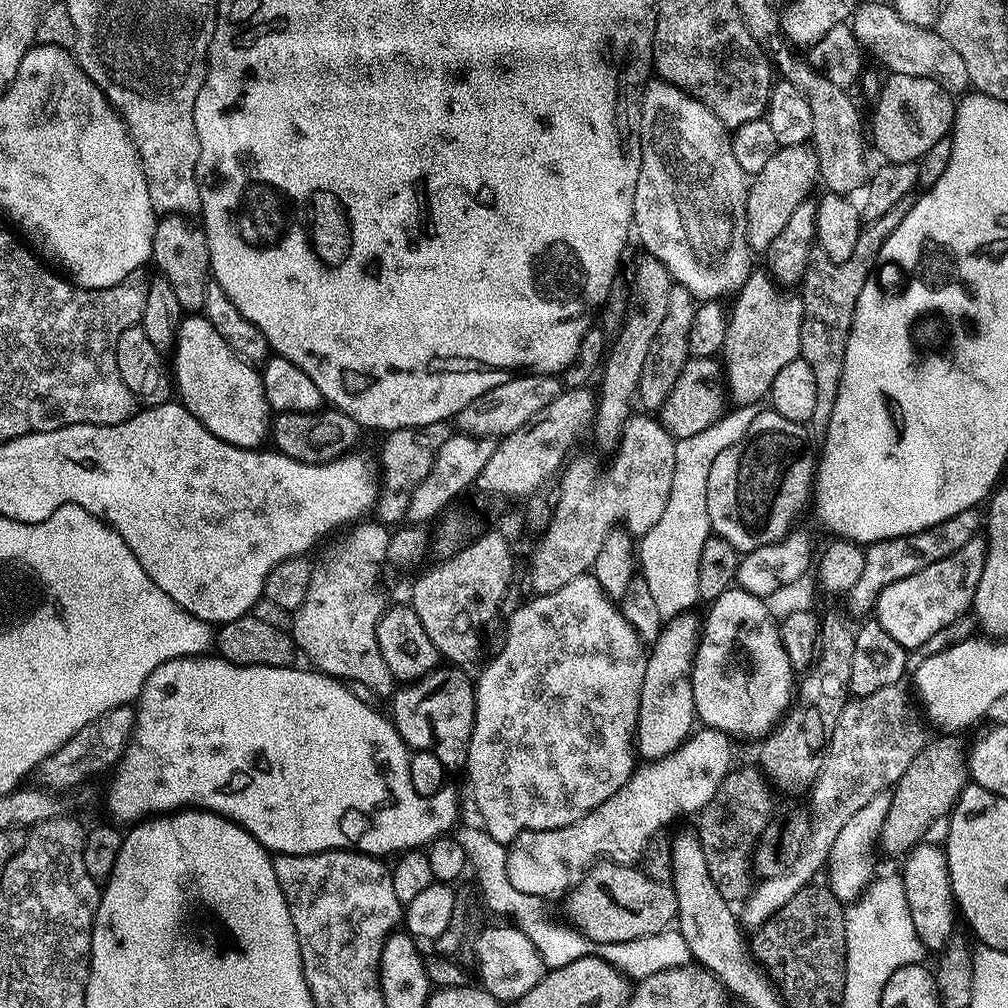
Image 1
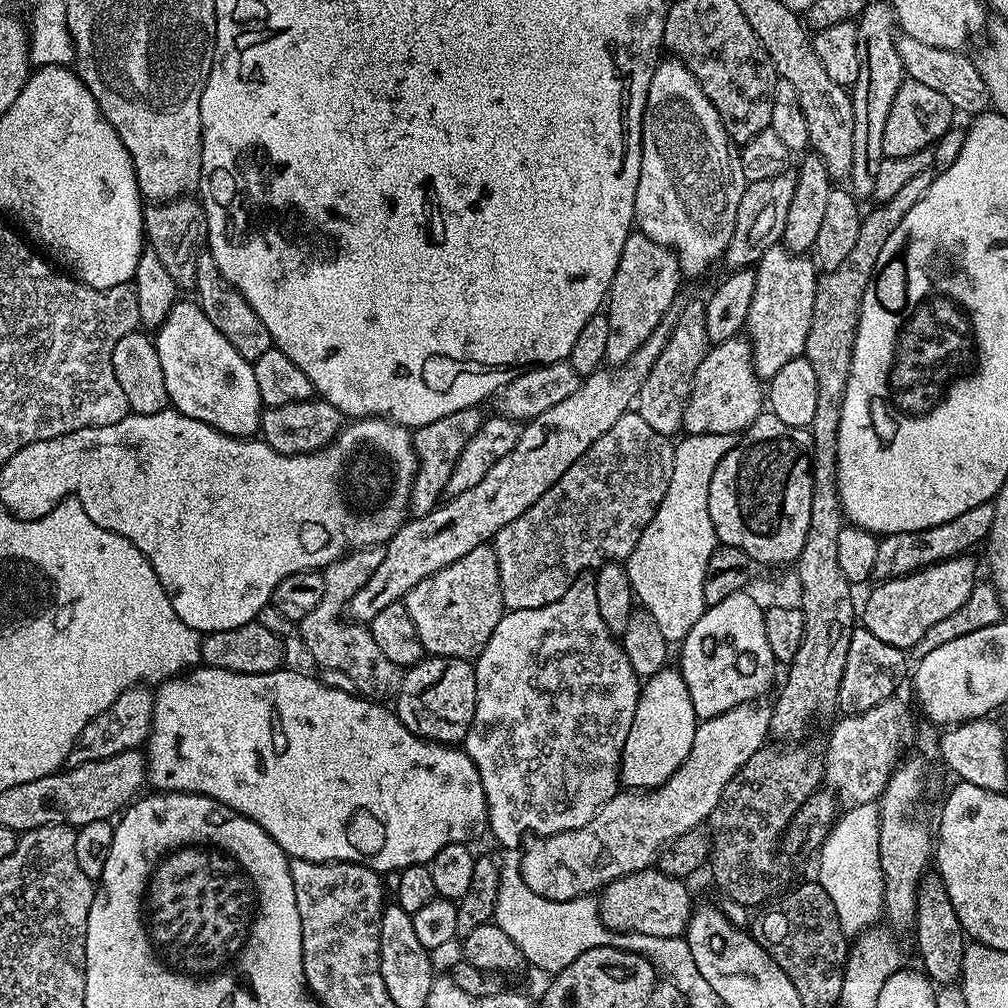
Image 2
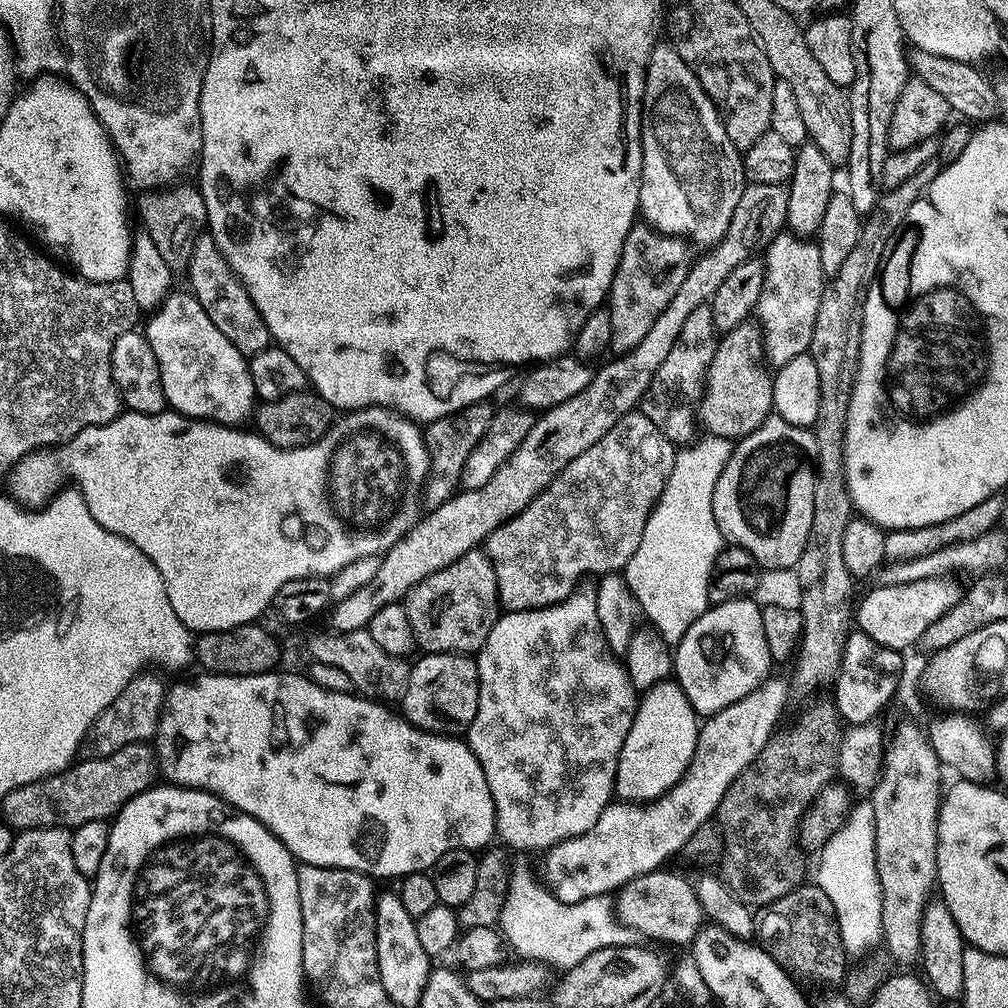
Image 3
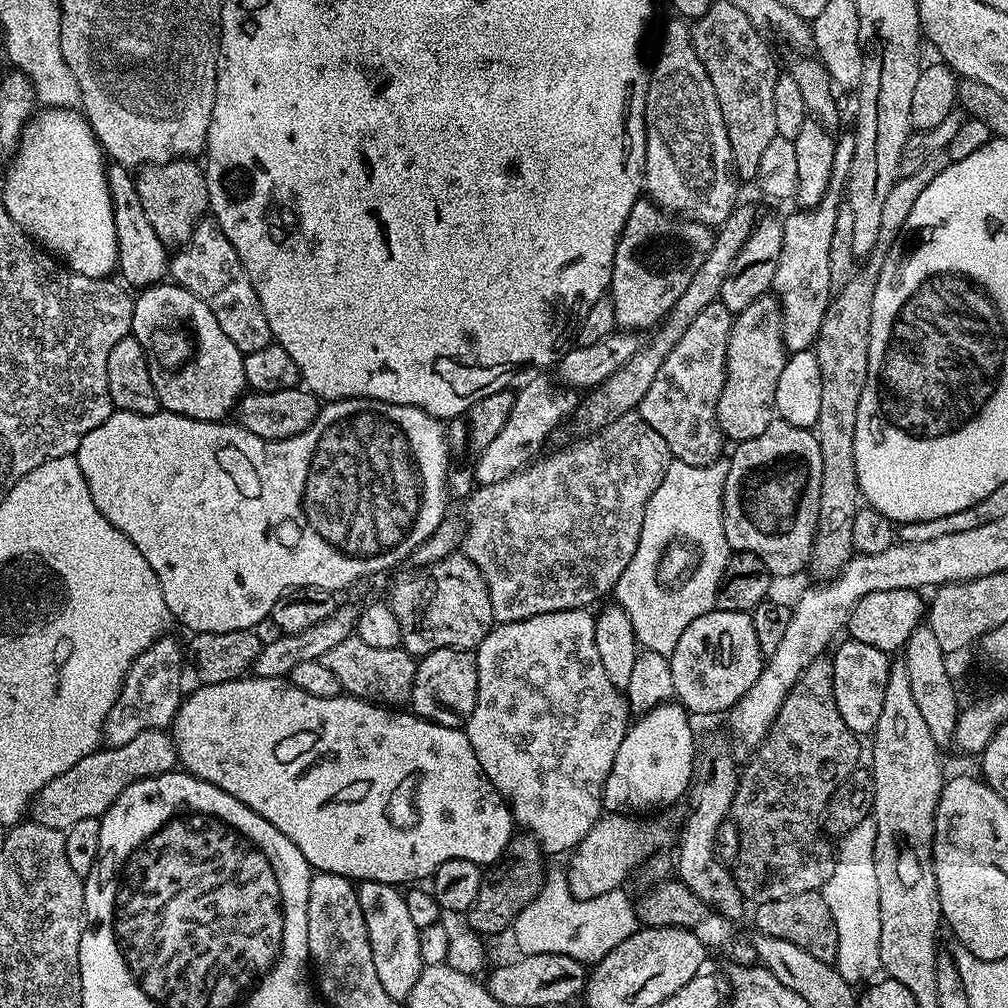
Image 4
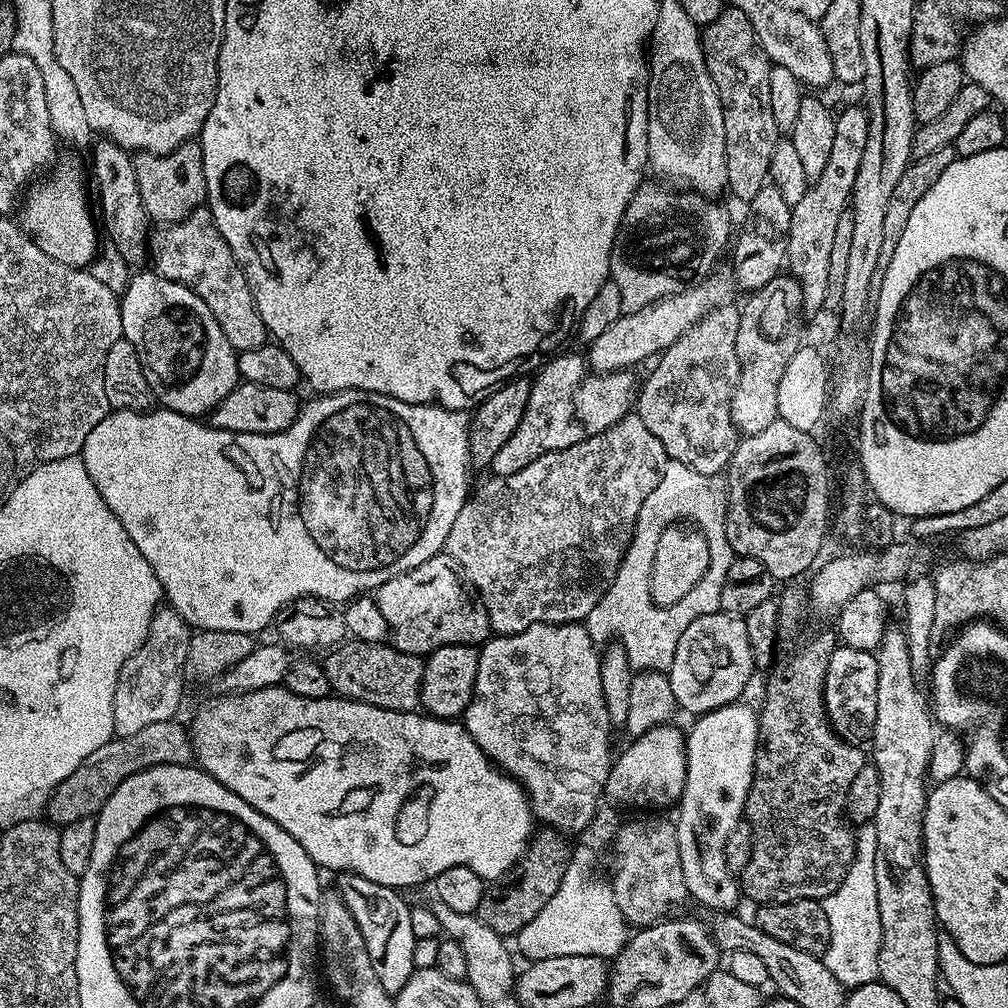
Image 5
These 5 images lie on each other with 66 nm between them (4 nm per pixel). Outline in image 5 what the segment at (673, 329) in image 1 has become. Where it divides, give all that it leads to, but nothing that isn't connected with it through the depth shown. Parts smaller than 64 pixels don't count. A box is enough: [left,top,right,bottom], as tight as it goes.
[634,302,742,476]

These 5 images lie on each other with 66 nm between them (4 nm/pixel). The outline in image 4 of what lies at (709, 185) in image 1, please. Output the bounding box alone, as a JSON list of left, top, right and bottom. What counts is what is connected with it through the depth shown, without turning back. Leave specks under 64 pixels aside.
[644,19,738,226]

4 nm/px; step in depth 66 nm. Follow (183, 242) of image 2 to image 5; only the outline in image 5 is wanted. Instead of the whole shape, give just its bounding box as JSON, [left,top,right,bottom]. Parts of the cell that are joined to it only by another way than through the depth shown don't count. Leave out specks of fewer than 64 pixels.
[132,140,208,226]

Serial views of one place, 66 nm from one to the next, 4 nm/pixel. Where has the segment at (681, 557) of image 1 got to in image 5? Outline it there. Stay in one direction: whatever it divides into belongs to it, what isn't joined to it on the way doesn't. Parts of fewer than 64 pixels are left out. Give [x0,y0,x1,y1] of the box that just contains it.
[586,460,734,673]

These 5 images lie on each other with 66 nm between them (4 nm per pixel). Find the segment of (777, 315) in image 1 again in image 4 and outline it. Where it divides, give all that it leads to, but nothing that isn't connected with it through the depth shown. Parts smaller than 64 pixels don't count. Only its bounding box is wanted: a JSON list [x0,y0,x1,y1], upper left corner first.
[771,130,855,353]

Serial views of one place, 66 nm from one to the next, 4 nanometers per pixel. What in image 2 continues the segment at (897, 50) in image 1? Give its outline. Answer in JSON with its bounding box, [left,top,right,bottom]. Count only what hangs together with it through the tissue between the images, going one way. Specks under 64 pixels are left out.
[896,35,989,114]

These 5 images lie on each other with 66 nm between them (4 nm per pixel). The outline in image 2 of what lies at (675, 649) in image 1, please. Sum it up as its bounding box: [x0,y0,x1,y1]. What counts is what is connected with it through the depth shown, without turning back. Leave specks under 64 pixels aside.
[620,666,698,790]

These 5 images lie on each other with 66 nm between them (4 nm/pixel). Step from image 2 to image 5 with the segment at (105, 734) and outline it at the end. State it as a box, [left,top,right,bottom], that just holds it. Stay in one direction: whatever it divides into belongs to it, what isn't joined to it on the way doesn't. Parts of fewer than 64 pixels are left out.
[114,606,193,737]

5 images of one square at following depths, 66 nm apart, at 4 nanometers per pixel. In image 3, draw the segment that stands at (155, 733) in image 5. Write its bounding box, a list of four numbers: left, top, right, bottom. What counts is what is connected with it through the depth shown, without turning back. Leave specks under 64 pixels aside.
[2,743,160,830]

